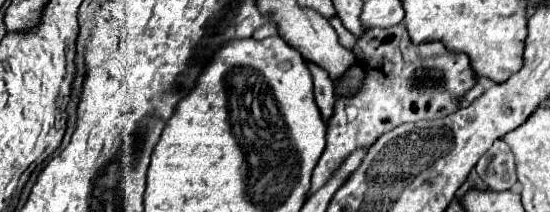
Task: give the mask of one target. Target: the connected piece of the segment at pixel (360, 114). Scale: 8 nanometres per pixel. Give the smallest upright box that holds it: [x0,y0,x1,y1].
[308,24,478,196]

